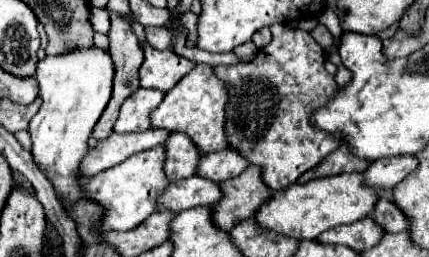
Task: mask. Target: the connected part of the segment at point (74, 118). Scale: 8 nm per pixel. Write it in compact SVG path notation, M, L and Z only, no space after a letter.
M98 47L76 49L60 57L38 61L36 79L40 85L42 107L30 121L32 157L40 173L52 183L62 205L74 205L84 197L84 181L80 163L88 155L88 139L98 123L112 93L114 63L110 55Z

